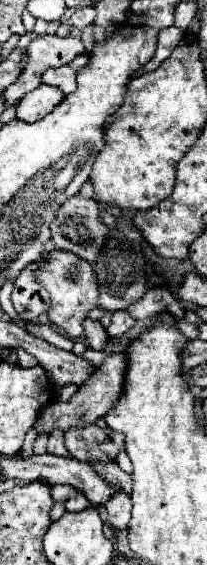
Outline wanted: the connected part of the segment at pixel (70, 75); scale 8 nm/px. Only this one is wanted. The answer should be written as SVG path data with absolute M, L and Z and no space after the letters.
M80 54L78 58L74 58L70 64L60 66L60 68L50 68L42 74L42 84L54 86L58 90L64 90L64 94L70 94L76 90L76 72L86 66L88 58L86 54Z

